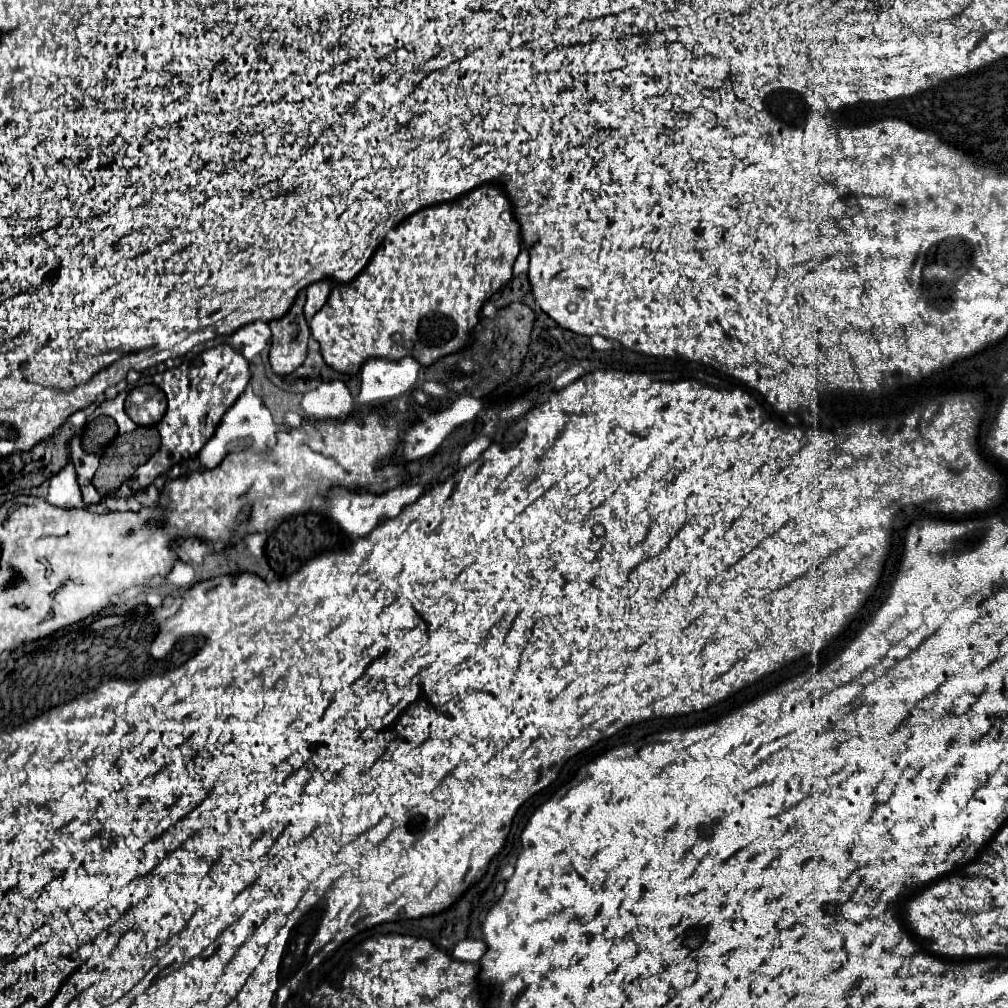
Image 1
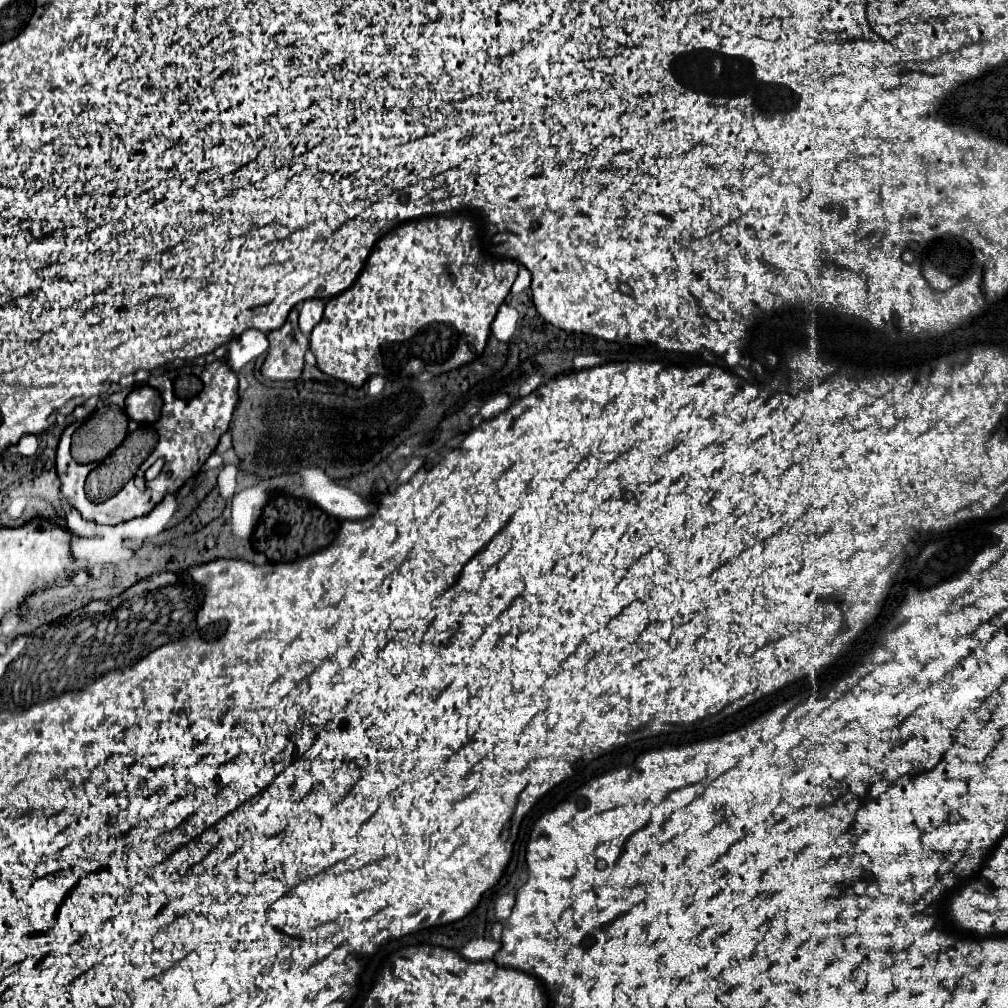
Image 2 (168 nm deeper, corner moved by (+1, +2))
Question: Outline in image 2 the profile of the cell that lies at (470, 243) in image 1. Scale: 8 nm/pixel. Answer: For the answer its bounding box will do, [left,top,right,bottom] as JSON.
[310,214,516,388]

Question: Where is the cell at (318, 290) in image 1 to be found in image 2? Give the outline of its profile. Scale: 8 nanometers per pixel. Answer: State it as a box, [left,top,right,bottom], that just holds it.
[300,300,324,336]

